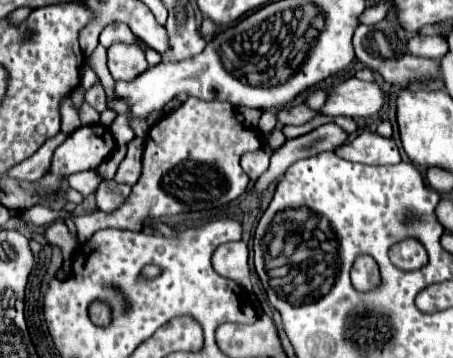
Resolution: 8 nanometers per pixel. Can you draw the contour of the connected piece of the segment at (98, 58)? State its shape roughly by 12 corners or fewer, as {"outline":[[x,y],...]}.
{"outline":[[101,45],[89,55],[91,67],[101,83],[107,85],[107,99],[115,99],[111,91],[115,79],[107,69],[107,49]]}

